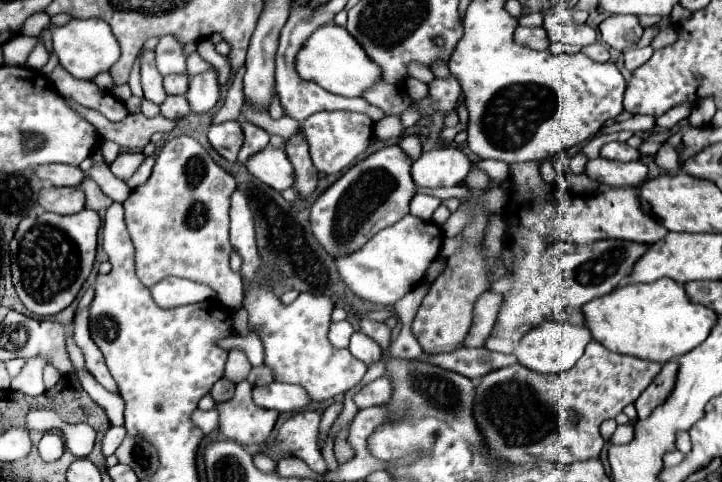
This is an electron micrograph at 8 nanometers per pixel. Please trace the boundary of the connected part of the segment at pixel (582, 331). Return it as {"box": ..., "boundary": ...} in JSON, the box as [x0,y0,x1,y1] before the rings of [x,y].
{"box":[515,320,591,374],"boundary":[[[551,320],[551,322],[543,322],[541,326],[531,328],[517,344],[515,356],[517,356],[519,364],[527,366],[529,370],[535,370],[541,374],[561,374],[561,372],[569,370],[581,358],[589,340],[591,340],[591,334],[587,328]]]}

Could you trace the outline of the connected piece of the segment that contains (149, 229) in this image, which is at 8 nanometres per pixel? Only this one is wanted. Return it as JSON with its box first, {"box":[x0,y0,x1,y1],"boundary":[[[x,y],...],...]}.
{"box":[123,136,243,312],"boundary":[[[191,136],[169,140],[157,154],[151,178],[123,202],[125,224],[135,246],[135,270],[151,288],[167,276],[207,284],[231,312],[241,308],[243,284],[229,268],[229,204],[235,180],[213,162],[207,150]]]}

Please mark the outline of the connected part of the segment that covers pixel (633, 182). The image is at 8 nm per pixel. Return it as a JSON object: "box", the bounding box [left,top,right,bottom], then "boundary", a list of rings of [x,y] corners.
{"box":[583,158,647,186],"boundary":[[[593,158],[587,160],[583,174],[607,186],[639,186],[647,178],[647,166],[641,162],[615,162]]]}

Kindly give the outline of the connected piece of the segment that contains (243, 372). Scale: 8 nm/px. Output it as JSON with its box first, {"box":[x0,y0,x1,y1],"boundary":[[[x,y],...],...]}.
{"box":[225,350,251,382],"boundary":[[[231,350],[229,352],[229,358],[227,358],[227,368],[225,368],[225,378],[231,380],[231,382],[241,382],[249,376],[249,370],[251,370],[251,364],[247,360],[247,356],[239,350]]]}

